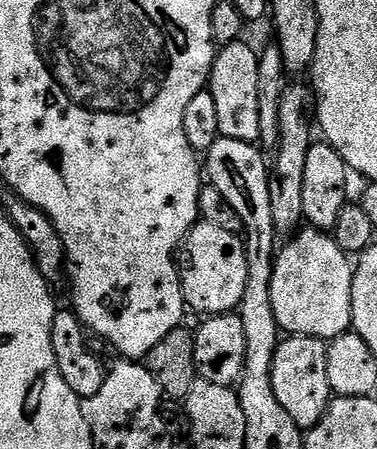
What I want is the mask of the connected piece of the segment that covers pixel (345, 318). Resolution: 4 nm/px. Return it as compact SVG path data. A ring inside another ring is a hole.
M304 226L291 237L288 245L277 251L270 282L270 298L274 302L274 318L278 318L281 329L294 336L313 336L331 342L352 328L352 273L354 264L349 253L343 252L327 231Z

